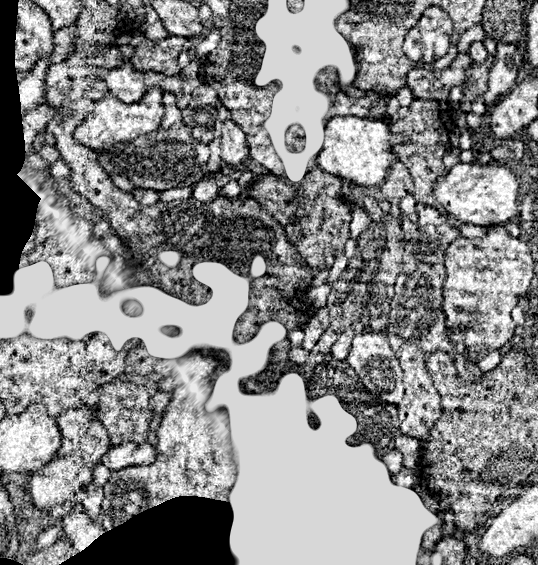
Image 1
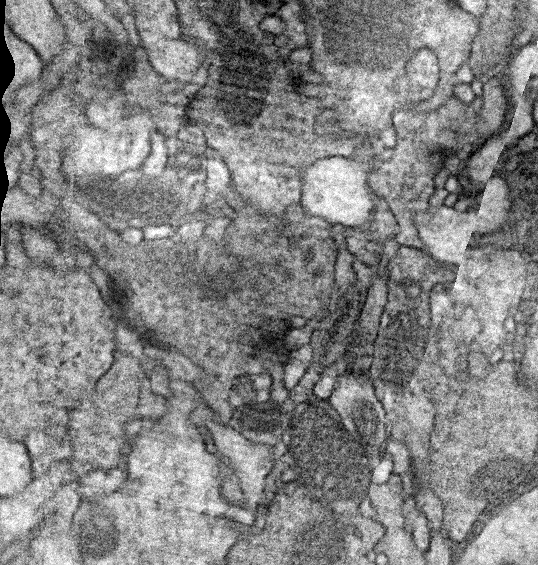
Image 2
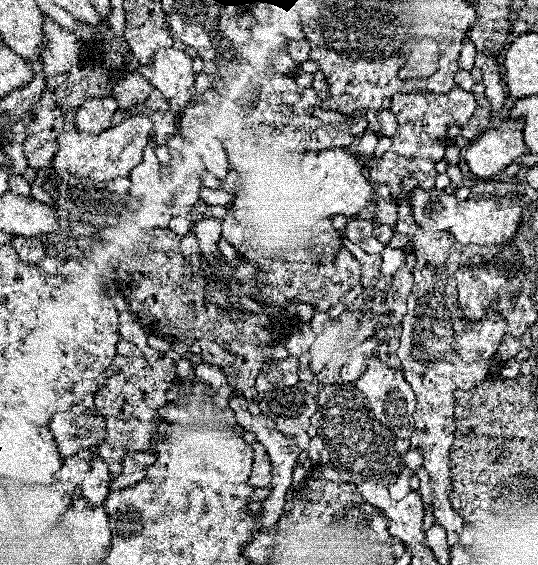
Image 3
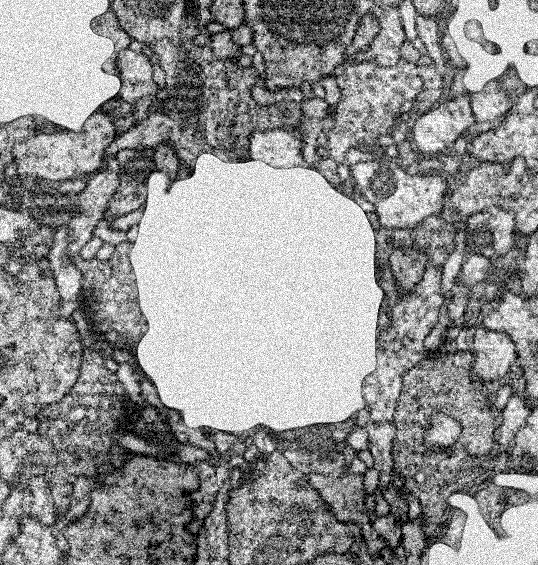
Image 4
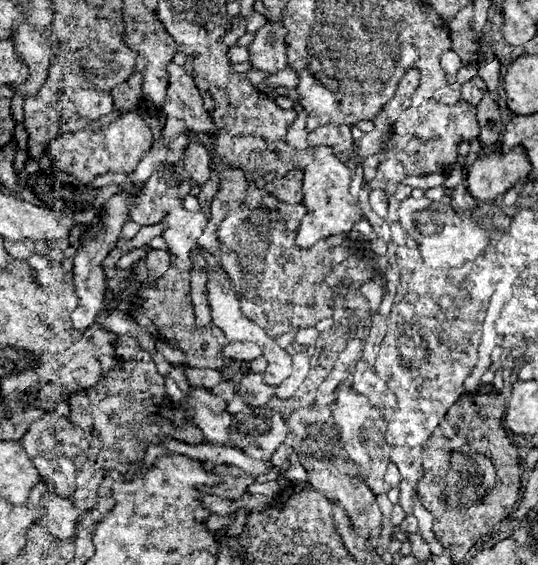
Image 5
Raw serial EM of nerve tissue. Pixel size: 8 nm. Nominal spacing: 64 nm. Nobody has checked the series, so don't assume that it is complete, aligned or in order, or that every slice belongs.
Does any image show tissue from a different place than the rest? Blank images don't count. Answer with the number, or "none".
none

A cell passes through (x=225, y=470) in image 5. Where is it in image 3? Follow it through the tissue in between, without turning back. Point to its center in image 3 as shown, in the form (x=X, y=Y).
(x=261, y=477)

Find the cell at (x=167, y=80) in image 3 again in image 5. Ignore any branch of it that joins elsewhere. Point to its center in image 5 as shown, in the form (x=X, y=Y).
(x=184, y=101)

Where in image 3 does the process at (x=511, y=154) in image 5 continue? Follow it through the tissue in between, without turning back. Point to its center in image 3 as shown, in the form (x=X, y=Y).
(x=489, y=155)

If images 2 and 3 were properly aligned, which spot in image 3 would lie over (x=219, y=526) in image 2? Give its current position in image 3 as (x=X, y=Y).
(x=248, y=511)

